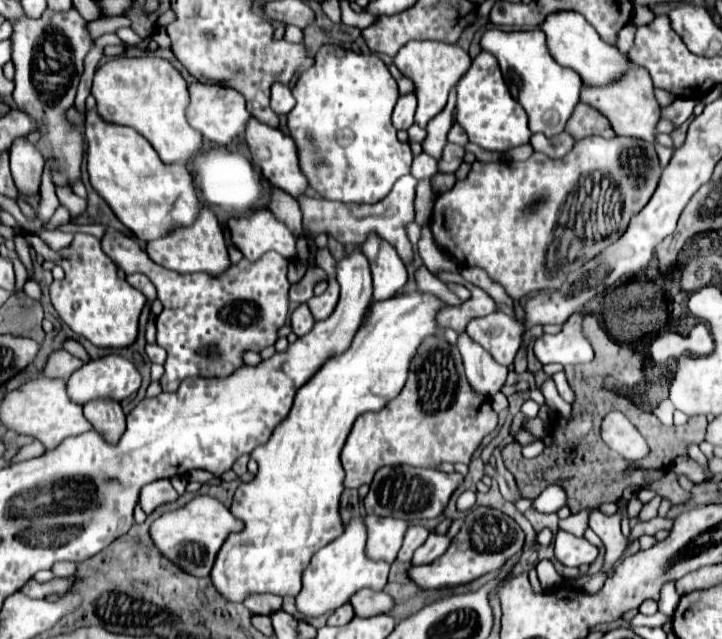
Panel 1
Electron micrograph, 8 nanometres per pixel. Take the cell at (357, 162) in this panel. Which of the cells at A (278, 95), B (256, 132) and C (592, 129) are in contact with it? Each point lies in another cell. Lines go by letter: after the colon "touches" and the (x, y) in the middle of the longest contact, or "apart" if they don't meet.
A: touches (295, 101)
B: touches (297, 160)
C: apart

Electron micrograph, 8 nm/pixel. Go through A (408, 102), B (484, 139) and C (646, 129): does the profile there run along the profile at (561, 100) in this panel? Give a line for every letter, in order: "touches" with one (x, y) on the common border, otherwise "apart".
A: apart
B: touches (509, 89)
C: touches (580, 93)

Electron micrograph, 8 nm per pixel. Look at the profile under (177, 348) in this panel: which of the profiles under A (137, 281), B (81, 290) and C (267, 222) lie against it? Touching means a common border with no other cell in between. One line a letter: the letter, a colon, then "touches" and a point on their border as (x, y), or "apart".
A: touches (149, 280)
B: touches (108, 255)
C: touches (265, 253)

